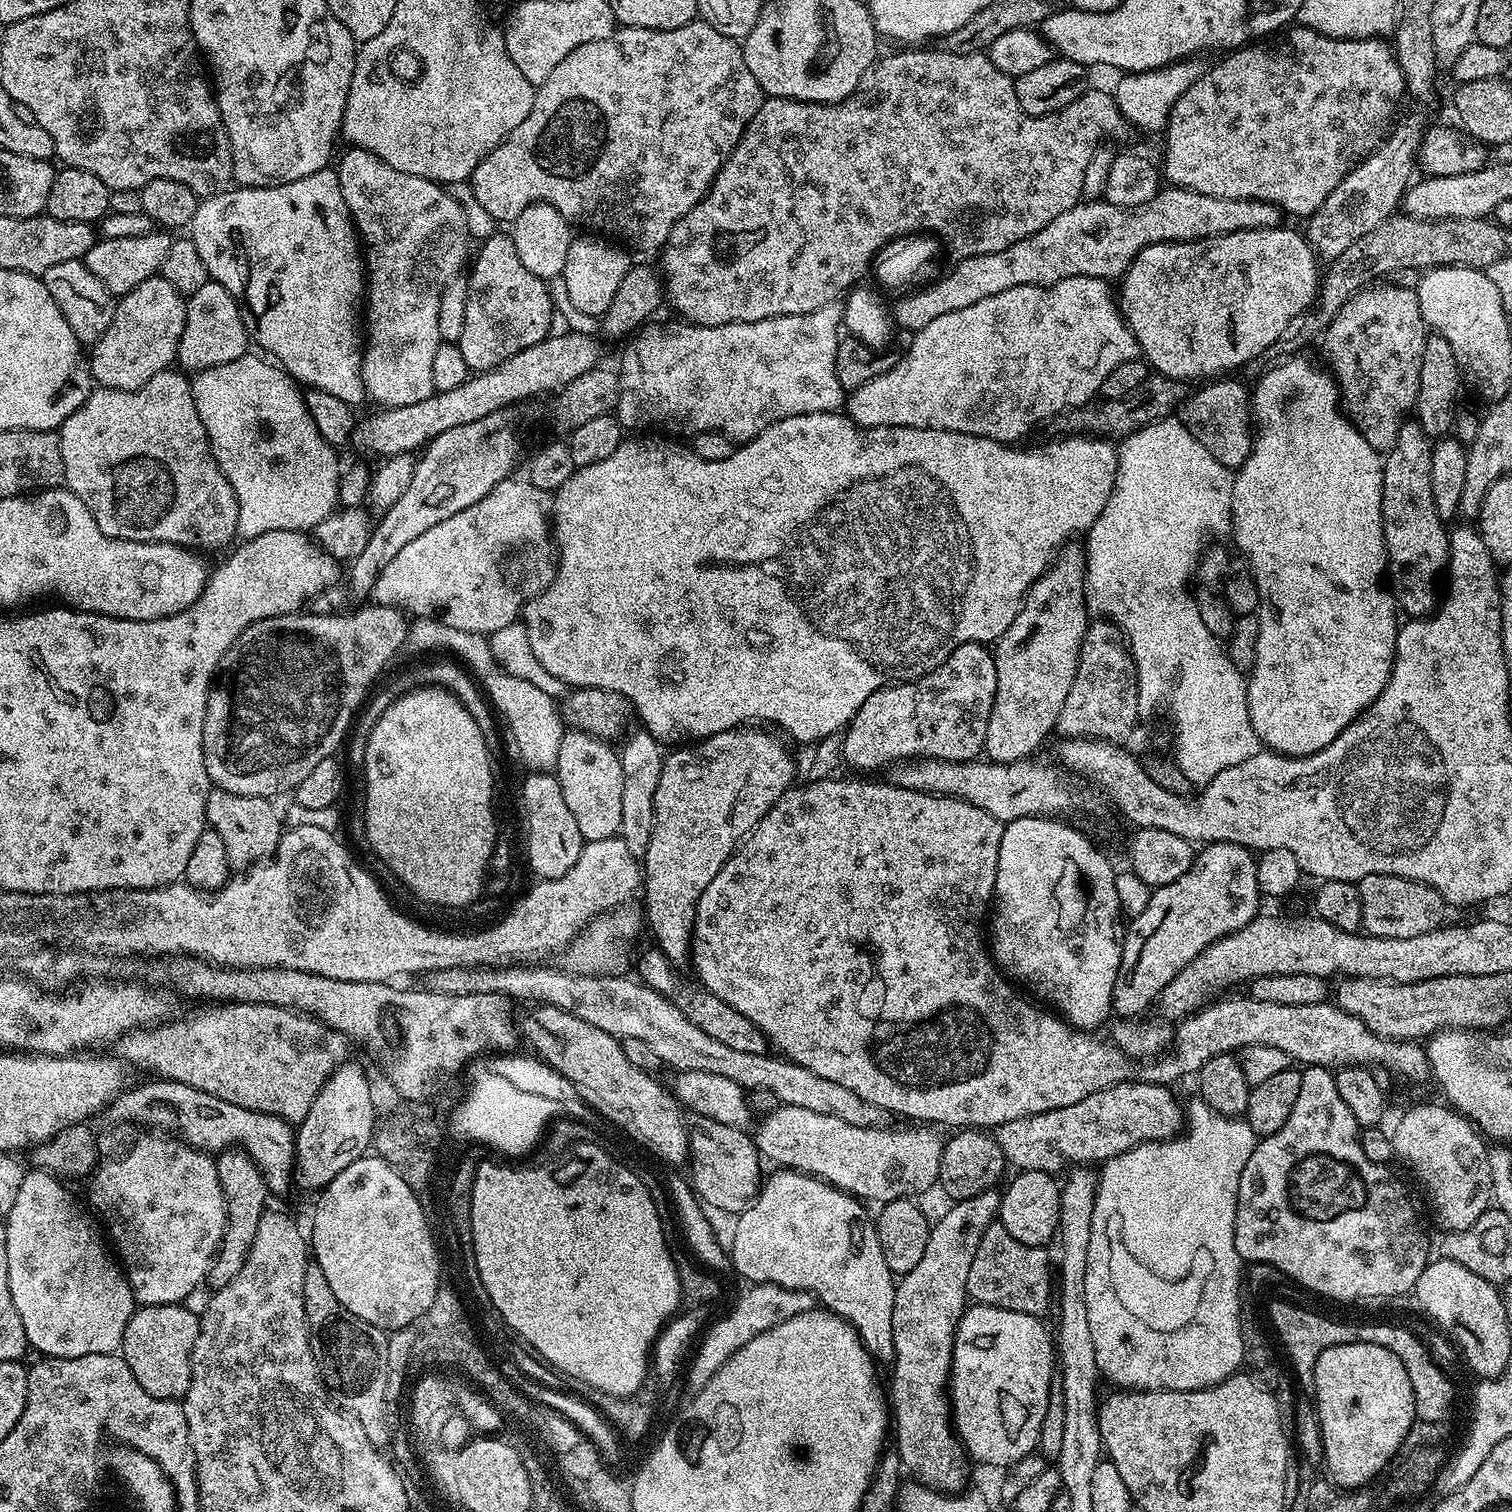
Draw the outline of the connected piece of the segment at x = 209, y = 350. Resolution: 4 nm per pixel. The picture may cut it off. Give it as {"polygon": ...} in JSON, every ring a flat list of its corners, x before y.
{"polygon":[[210,282,193,296,187,297,186,303,186,326,176,351,176,360,185,373,197,374,206,368,218,368,223,363,242,358,249,351,250,337,244,325,244,315,226,286]]}

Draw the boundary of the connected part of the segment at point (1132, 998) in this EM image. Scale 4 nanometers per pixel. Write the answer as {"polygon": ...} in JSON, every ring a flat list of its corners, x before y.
{"polygon":[[1205,844,1193,855,1190,870,1166,886,1153,891,1142,914,1131,917,1124,933,1124,949,1114,978,1112,1010,1120,1018,1136,1018,1160,999,1160,991,1198,954,1223,936,1236,932,1255,920,1261,911,1262,893,1258,886,1256,856,1241,844]]}

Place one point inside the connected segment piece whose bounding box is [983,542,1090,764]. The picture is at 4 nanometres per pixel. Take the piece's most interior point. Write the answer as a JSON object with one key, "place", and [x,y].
{"place":[1036,657]}

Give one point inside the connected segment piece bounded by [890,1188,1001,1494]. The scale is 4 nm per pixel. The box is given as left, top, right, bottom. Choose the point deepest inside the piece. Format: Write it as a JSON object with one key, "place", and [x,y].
{"place":[929,1301]}

